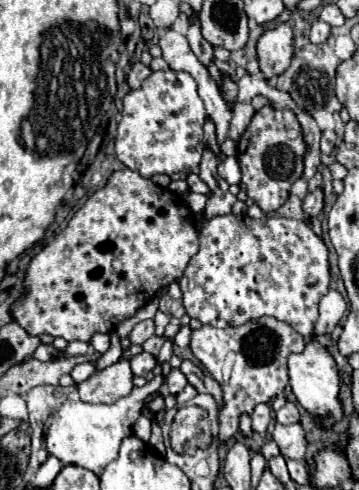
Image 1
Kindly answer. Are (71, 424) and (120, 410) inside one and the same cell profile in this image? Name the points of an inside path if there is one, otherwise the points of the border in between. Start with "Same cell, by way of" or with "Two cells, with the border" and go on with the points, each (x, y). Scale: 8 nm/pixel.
Same cell, by way of (95, 414)

